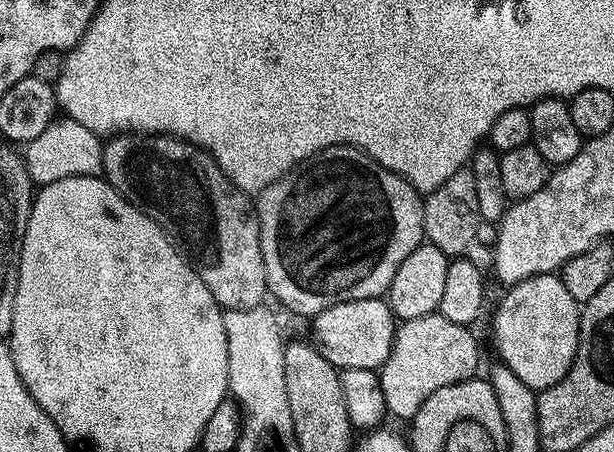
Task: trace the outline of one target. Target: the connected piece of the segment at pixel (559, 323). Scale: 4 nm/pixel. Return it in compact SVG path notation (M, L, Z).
M547 274L545 276L533 276L527 280L521 280L518 284L509 285L505 289L506 297L498 304L498 309L494 312L494 348L498 351L497 359L501 363L508 366L508 370L512 370L512 374L516 374L516 378L520 378L520 382L524 382L532 389L541 390L543 388L551 388L553 384L558 384L568 374L568 370L574 365L574 355L578 353L578 318L580 315L580 304L572 298L572 294L568 294L568 290L564 287L561 275Z

